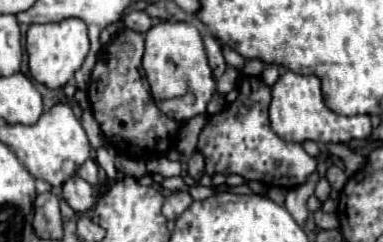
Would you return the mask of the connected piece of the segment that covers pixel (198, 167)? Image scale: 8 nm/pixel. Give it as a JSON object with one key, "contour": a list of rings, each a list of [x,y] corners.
{"contour":[[[193,153],[193,155],[191,155],[187,173],[189,173],[189,177],[191,177],[191,179],[197,179],[197,181],[201,179],[201,175],[203,175],[203,159],[201,159],[201,155],[197,155],[197,153]]]}

